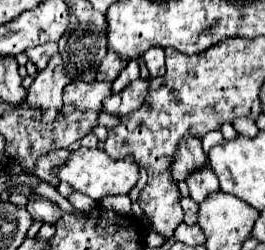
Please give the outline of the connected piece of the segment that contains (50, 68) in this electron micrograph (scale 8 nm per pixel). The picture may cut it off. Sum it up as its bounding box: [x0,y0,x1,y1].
[26,54,72,124]

